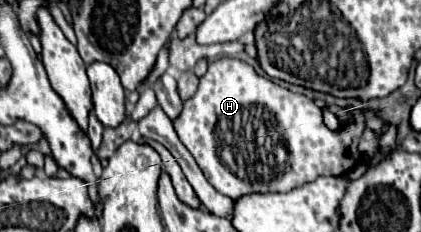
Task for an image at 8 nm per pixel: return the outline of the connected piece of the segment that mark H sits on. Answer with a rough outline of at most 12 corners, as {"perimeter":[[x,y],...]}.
{"perimeter":[[211,62],[173,128],[235,200],[347,174],[371,112]]}

